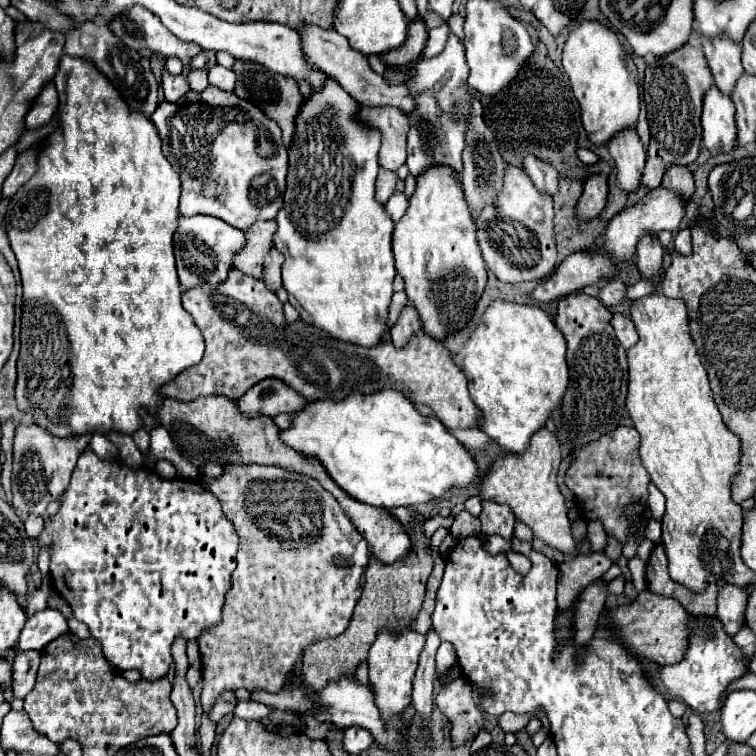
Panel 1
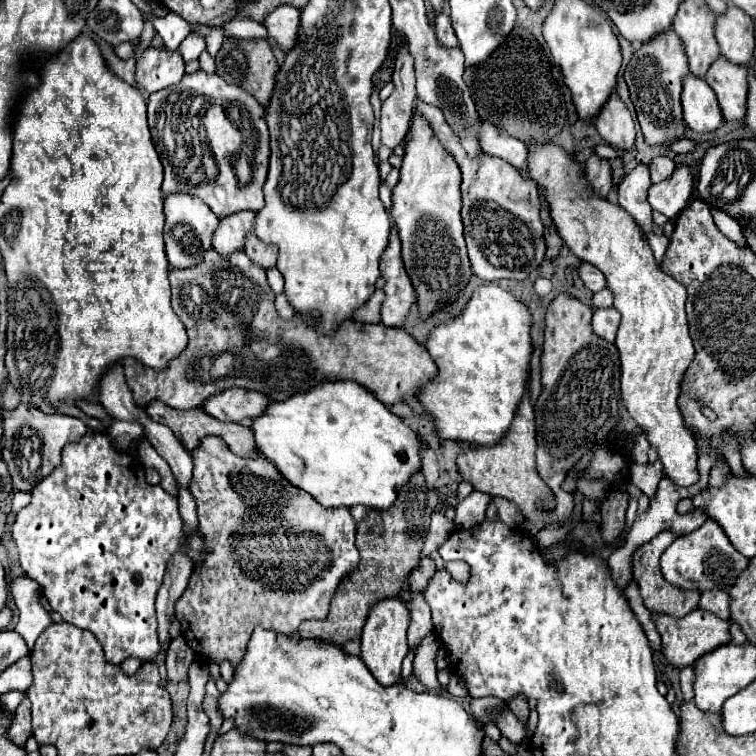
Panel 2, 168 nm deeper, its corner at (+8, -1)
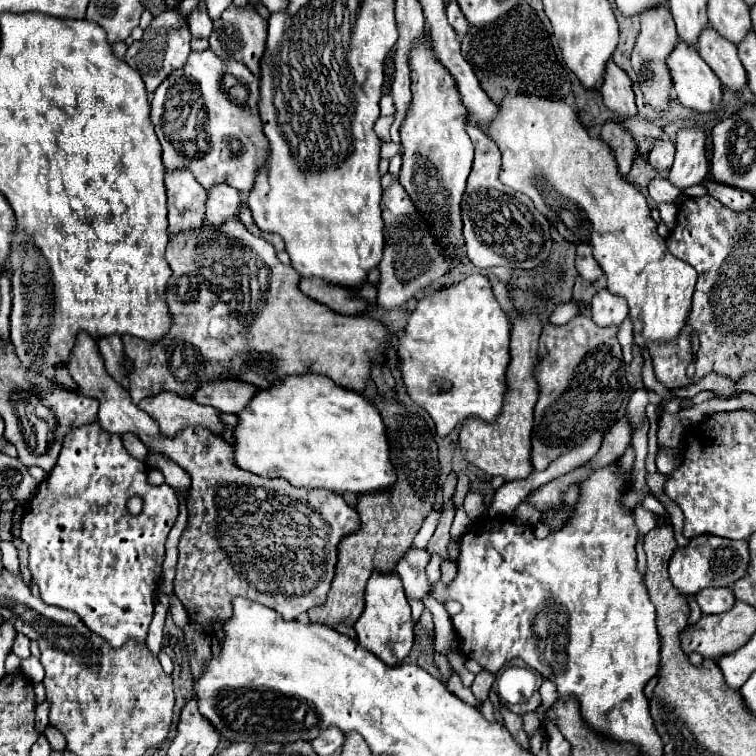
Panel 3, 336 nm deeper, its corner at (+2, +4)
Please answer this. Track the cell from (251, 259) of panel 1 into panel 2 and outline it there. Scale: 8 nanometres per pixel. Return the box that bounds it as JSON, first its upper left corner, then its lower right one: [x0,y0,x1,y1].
[213,211,253,255]

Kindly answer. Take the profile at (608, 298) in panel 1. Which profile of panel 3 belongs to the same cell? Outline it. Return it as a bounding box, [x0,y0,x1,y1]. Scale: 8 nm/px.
[575,244,603,282]

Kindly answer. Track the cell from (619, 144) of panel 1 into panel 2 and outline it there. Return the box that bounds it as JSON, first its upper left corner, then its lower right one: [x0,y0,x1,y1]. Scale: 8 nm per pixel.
[595,91,635,151]

